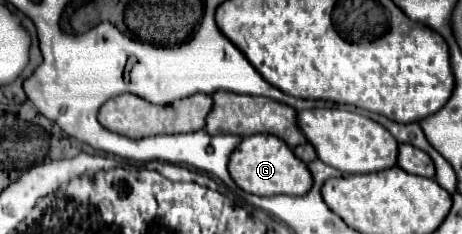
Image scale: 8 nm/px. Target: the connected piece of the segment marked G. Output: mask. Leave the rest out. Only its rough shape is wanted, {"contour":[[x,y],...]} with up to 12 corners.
{"contour":[[250,135],[228,161],[252,195],[304,195],[312,175],[276,135]]}

